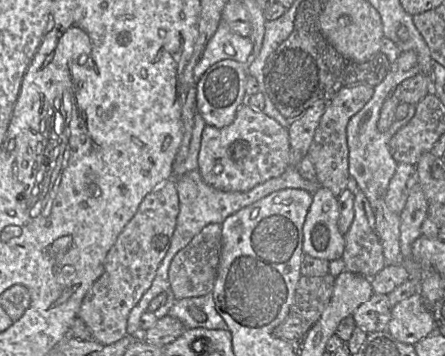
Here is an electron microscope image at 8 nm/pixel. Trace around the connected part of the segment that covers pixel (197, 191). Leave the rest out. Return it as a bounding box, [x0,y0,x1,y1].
[126,167,321,335]

